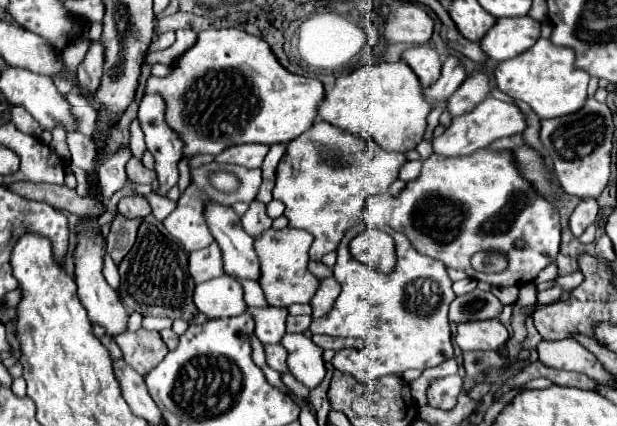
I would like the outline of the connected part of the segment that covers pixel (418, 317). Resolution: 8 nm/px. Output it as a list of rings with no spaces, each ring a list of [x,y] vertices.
[[[384,227],[396,241],[396,267],[388,277],[366,265],[350,263],[350,231],[344,235],[338,247],[338,261],[334,265],[334,277],[342,285],[342,293],[334,301],[334,307],[318,319],[312,317],[310,331],[332,337],[360,337],[366,349],[338,349],[332,357],[334,369],[352,375],[354,379],[372,385],[384,375],[404,373],[408,369],[428,369],[454,355],[448,325],[448,307],[456,299],[452,281],[446,267],[426,255],[420,255],[410,241],[390,227]]]

